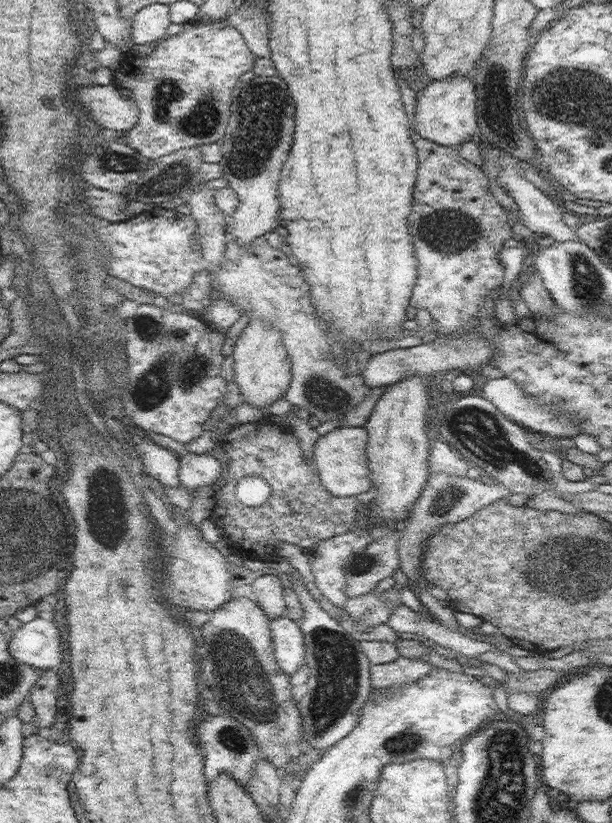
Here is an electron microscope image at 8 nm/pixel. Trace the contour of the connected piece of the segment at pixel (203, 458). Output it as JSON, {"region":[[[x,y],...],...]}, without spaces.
{"region":[[[188,453],[179,456],[180,486],[188,491],[219,482],[222,468],[220,462],[211,455]]]}

